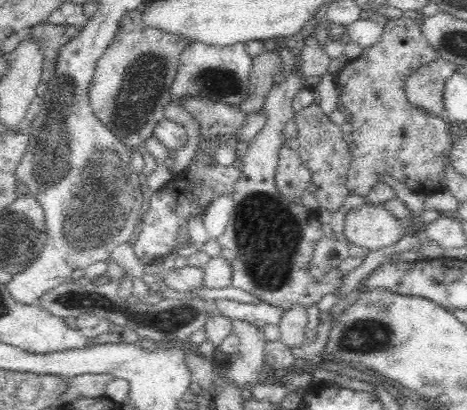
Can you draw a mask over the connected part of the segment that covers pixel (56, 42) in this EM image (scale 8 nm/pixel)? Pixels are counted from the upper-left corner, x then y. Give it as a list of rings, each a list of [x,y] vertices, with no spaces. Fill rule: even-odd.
[[[47,21],[35,25],[30,29],[29,35],[38,42],[38,48],[42,48],[43,55],[43,72],[41,75],[42,82],[52,79],[56,69],[56,59],[58,51],[62,46],[78,35],[81,28],[63,25],[52,25]]]

